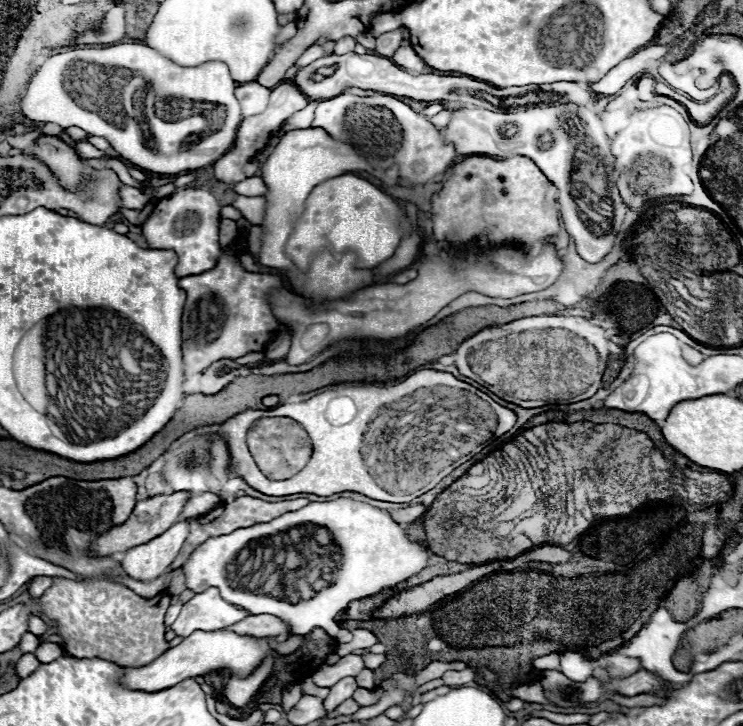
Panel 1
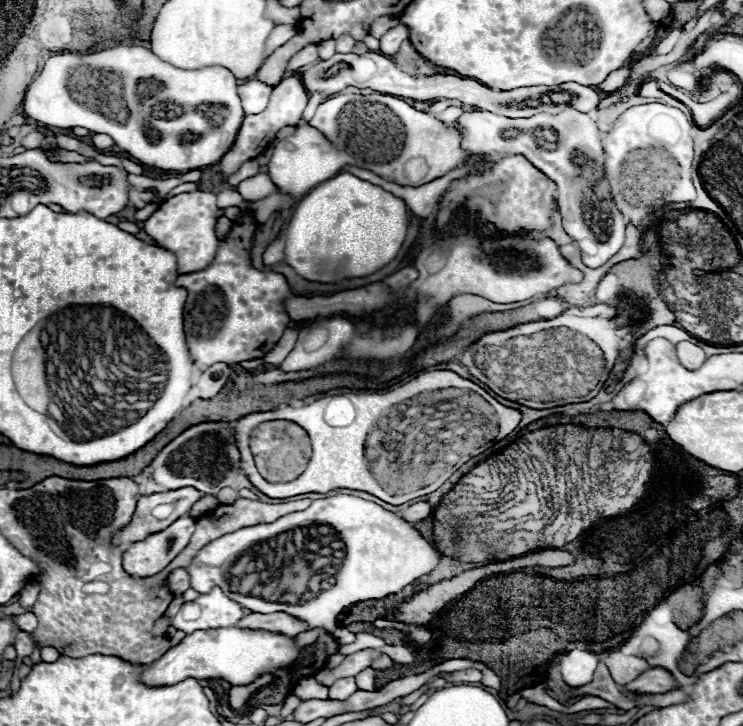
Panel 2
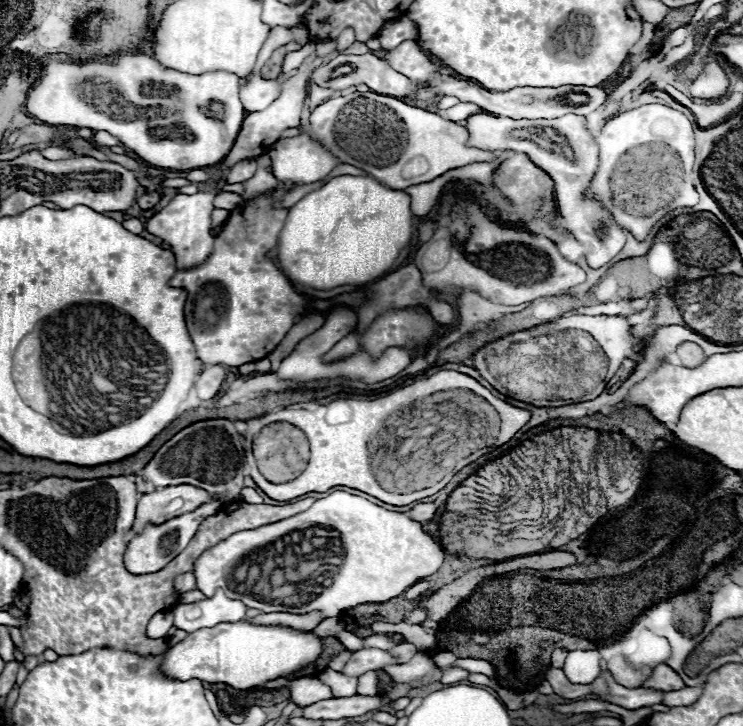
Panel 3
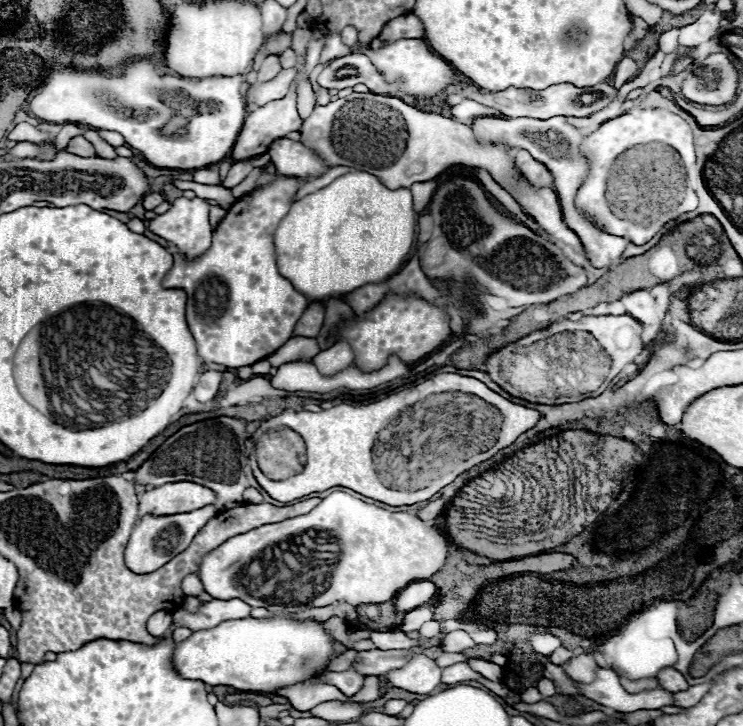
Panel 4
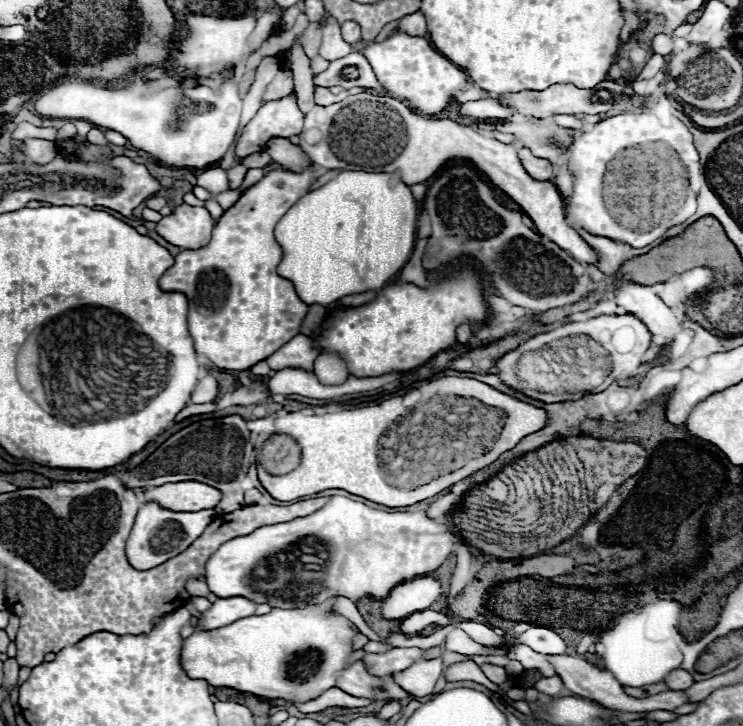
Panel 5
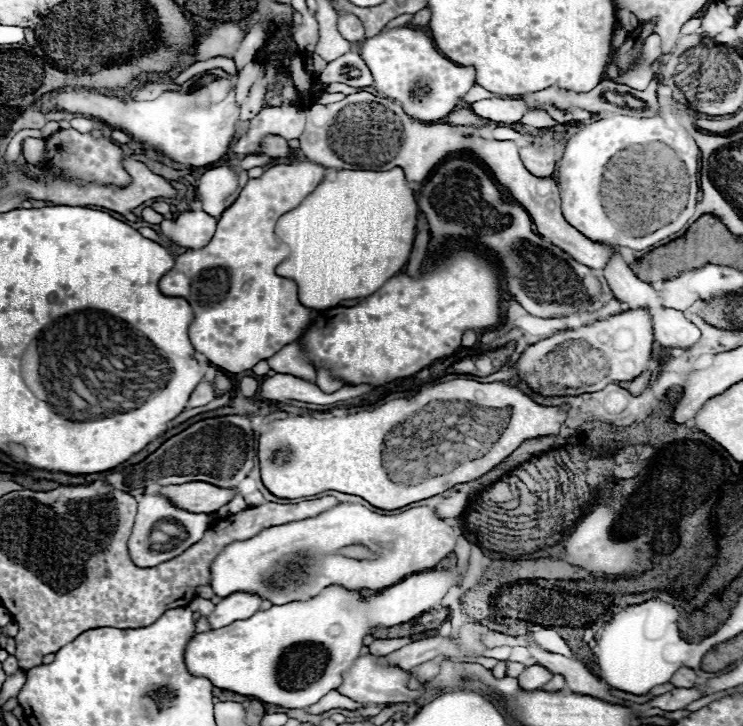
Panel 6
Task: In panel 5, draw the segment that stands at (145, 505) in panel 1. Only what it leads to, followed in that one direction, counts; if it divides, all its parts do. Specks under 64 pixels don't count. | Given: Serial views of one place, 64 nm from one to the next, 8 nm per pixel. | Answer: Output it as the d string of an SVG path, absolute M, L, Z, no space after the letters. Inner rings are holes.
M170 482L144 492L144 502L158 502L172 512L196 512L214 508L222 494L208 484L198 482Z

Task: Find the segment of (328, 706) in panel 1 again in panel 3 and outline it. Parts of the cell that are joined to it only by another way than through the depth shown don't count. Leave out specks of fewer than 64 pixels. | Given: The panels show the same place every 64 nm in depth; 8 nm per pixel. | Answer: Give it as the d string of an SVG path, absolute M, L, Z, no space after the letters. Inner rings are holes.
M326 668L320 674L320 680L332 688L334 698L348 698L348 696L356 694L356 684L358 684L356 676L342 676L340 672Z

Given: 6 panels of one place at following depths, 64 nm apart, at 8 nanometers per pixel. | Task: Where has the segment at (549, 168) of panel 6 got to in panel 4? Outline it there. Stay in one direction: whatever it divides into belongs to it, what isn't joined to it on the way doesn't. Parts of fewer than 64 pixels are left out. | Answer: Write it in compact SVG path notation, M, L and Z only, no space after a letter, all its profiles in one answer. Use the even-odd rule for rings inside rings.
M516 150L514 154L514 166L520 172L520 176L530 182L536 188L552 186L552 176L544 164L538 164L526 150Z

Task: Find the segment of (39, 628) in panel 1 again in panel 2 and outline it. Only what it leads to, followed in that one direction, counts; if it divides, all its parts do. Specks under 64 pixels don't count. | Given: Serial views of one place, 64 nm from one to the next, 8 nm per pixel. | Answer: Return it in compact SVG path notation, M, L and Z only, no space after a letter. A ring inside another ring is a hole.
M24 612L24 614L16 616L16 624L26 632L34 632L38 628L38 618L32 612Z

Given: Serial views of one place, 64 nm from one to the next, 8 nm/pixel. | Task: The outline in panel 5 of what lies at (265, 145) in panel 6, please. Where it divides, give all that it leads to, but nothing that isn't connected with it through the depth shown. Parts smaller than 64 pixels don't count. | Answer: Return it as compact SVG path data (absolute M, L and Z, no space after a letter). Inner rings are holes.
M274 138L266 144L266 152L272 156L274 162L280 164L280 168L284 170L292 170L292 172L302 172L308 166L314 166L314 162L308 158L308 154L292 144L288 138Z

